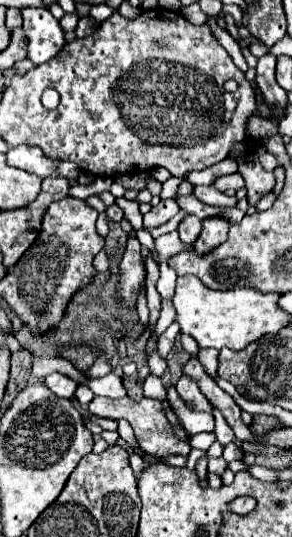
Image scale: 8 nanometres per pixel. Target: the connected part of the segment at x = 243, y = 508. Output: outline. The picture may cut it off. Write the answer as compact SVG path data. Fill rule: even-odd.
M248 496L236 498L236 500L232 502L232 510L234 510L236 514L248 514L254 506L256 506L256 500L254 500L254 498L248 498Z

